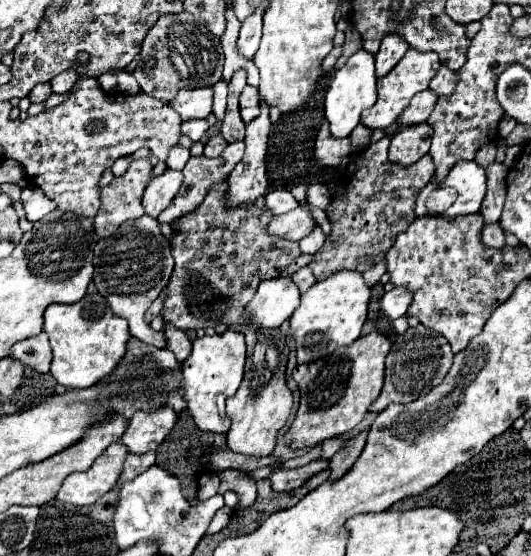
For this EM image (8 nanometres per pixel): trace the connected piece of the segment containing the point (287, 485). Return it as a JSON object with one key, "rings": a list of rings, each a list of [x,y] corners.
{"rings":[[[312,460],[308,462],[306,466],[300,466],[300,468],[294,468],[294,470],[276,470],[272,476],[270,476],[270,484],[276,492],[288,492],[292,488],[298,488],[302,486],[308,478],[312,478],[314,474],[322,472],[328,468],[328,462],[326,460]]]}

